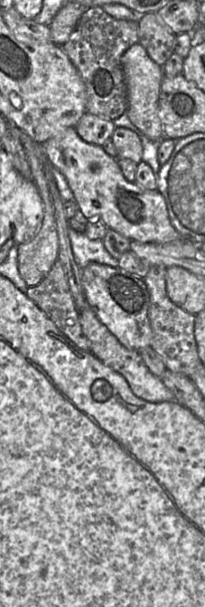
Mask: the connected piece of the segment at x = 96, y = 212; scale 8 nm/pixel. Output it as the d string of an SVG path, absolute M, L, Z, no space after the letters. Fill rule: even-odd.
M68 127L44 143L47 158L66 178L79 210L88 220L100 220L131 241L163 244L183 238L172 226L163 195L156 190L146 190L124 177L116 158L108 155L102 146L84 141L75 127Z

